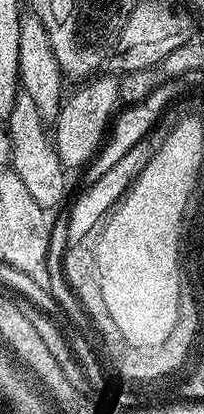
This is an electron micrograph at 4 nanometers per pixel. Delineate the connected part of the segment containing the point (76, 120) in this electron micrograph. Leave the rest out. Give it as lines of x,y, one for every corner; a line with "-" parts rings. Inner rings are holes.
106,76
107,78
92,77
84,81
80,90
75,90
64,97
59,115
53,119
53,141
55,151
61,160
61,164
68,171
78,171
86,167
87,163
95,157
100,146
103,145
107,131
120,109
121,101
119,99
119,81
115,76

